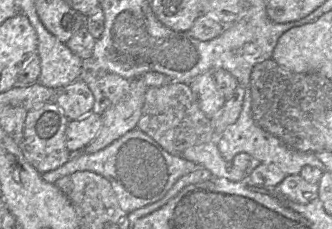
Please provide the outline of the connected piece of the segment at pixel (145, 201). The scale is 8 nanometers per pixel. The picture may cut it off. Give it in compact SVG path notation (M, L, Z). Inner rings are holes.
M135 128L107 147L95 153L79 152L55 170L42 173L45 182L54 184L58 179L75 172L90 171L105 177L116 194L121 209L131 213L162 199L179 178L195 171L198 166L182 156L173 156L153 138Z

